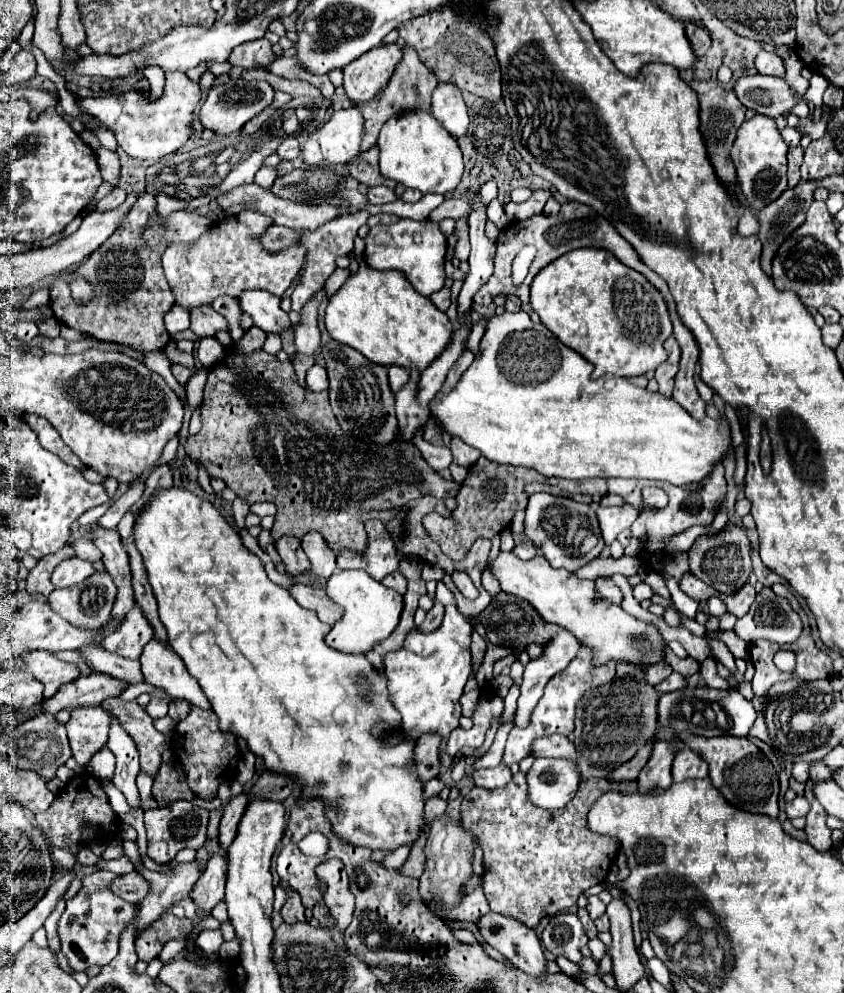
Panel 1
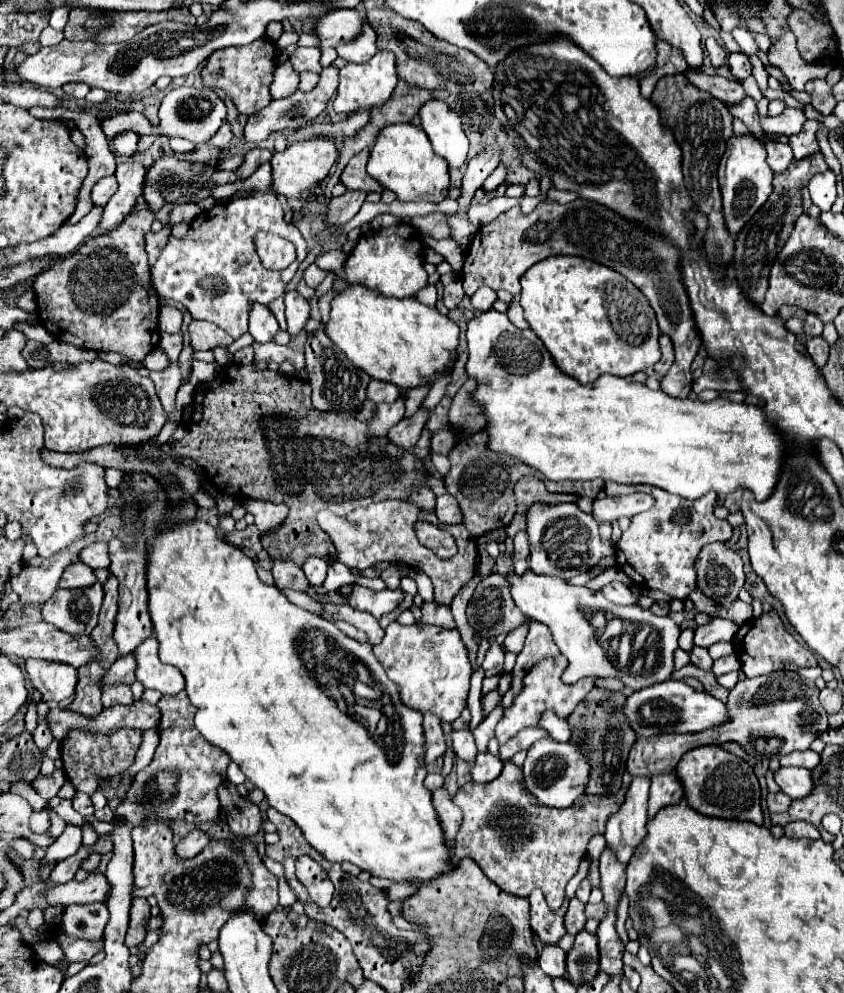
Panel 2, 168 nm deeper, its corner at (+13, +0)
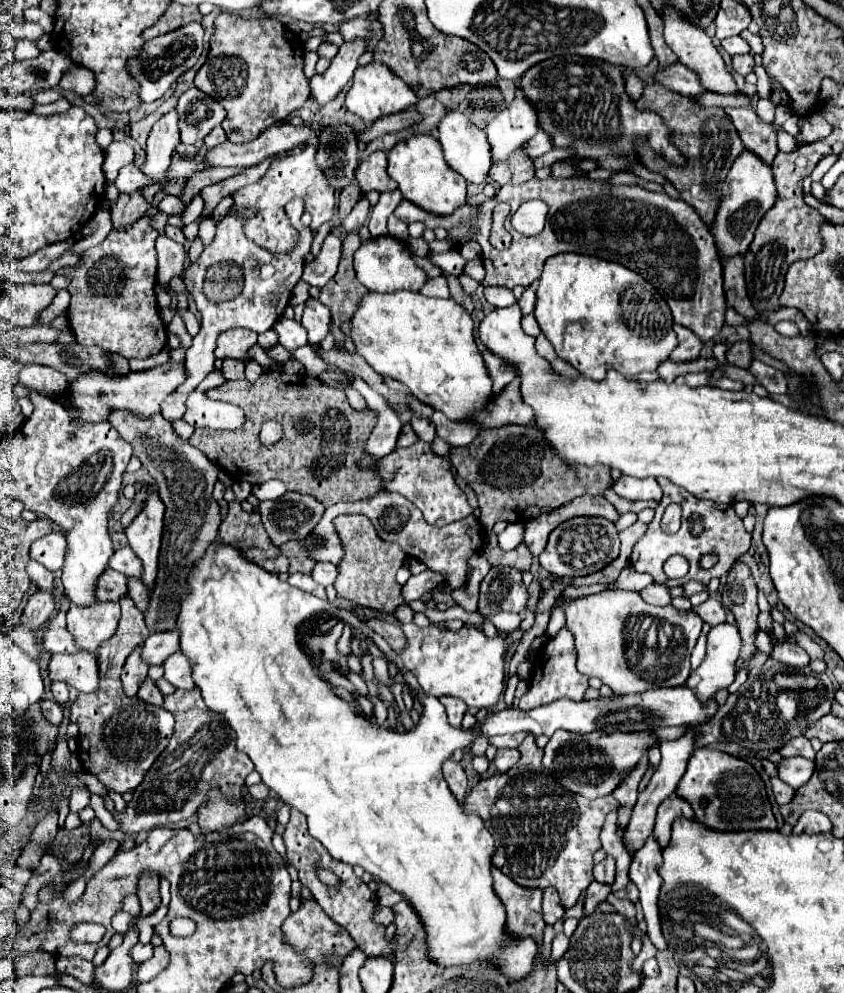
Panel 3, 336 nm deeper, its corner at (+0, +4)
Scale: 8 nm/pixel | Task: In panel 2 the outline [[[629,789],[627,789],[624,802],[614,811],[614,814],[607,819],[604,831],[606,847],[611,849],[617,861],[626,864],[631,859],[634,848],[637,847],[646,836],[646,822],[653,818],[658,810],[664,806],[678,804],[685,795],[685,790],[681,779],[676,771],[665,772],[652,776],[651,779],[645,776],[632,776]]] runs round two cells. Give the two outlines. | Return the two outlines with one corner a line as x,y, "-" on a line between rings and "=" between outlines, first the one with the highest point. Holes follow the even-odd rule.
676,771
652,776
648,800
648,819
653,818
664,806
678,804
685,795
681,779
=
645,776
632,777
624,802
609,816
604,831
606,847
611,849
617,861
626,865
634,848
646,836
651,783
651,779

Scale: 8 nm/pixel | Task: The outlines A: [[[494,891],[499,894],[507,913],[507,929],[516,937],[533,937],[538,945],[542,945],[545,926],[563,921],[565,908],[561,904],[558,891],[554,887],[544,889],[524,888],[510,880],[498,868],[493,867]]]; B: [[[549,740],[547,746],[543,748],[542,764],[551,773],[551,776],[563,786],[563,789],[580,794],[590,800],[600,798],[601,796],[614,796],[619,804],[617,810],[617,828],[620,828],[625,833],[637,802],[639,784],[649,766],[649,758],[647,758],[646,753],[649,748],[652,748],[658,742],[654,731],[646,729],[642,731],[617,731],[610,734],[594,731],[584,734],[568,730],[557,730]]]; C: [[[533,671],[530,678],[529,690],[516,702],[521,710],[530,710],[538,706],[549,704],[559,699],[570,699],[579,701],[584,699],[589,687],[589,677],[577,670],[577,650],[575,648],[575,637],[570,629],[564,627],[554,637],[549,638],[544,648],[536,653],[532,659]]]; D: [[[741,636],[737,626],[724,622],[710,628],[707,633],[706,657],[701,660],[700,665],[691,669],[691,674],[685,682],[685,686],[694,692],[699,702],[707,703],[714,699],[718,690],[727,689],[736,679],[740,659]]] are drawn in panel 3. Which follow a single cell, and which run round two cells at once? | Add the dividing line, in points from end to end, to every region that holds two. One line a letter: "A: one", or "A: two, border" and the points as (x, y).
A: two, border (543, 889), (541, 914), (546, 925)
B: two, border (645, 756), (638, 761), (611, 794)
C: one
D: one

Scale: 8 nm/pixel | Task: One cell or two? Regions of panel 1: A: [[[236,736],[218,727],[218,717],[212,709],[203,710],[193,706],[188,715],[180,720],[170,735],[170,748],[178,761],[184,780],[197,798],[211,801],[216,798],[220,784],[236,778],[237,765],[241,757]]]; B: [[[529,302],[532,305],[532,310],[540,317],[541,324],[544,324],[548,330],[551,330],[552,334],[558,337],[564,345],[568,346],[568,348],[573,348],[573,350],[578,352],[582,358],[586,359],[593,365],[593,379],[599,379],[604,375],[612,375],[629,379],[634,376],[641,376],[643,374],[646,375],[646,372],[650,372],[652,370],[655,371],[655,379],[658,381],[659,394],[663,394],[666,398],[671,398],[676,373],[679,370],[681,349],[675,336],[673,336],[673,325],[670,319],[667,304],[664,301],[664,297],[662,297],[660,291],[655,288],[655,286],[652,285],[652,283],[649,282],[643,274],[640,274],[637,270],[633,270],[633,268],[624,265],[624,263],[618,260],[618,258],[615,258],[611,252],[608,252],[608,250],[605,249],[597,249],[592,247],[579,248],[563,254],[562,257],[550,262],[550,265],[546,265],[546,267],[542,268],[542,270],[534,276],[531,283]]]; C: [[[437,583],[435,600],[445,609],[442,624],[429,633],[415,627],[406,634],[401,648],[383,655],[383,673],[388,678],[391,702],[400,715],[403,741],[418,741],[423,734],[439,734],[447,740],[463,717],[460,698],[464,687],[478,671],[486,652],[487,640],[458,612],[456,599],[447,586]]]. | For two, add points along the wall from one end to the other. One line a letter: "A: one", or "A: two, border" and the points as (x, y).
A: one
B: two, border (672, 335), (662, 344), (667, 354), (666, 359), (654, 370)
C: two, border (473, 629), (470, 637), (470, 655), (472, 671), (474, 673)

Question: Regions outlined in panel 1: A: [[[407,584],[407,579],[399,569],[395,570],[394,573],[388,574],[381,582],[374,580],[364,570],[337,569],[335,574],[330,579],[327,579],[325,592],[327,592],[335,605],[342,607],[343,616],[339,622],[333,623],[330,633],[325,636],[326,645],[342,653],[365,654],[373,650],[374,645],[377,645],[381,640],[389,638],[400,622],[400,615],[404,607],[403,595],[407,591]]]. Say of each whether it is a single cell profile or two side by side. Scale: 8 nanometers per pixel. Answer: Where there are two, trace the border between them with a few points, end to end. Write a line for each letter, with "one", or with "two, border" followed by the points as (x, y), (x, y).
A: two, border (380, 582), (392, 588), (403, 594)

